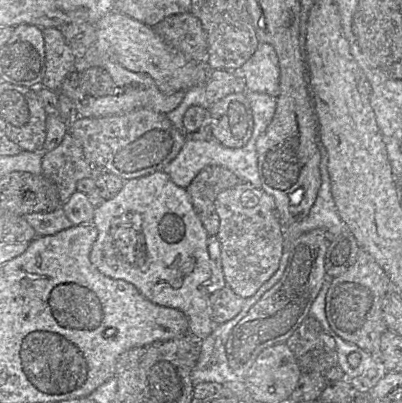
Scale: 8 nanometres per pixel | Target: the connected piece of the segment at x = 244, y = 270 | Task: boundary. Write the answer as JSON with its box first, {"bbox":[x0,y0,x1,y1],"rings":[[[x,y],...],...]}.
{"bbox":[215,181,283,298],"rings":[[[240,181],[217,195],[215,210],[219,217],[219,230],[216,236],[220,242],[221,264],[226,285],[239,297],[250,298],[276,272],[283,252],[283,228],[278,220],[274,198],[262,188]]]}

